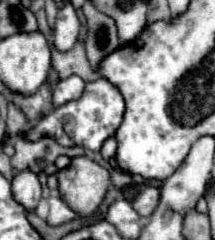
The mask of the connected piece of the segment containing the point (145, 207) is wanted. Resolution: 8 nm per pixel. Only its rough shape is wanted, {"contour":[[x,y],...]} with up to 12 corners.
{"contour":[[147,186],[135,200],[139,216],[151,216],[159,204],[159,190]]}

